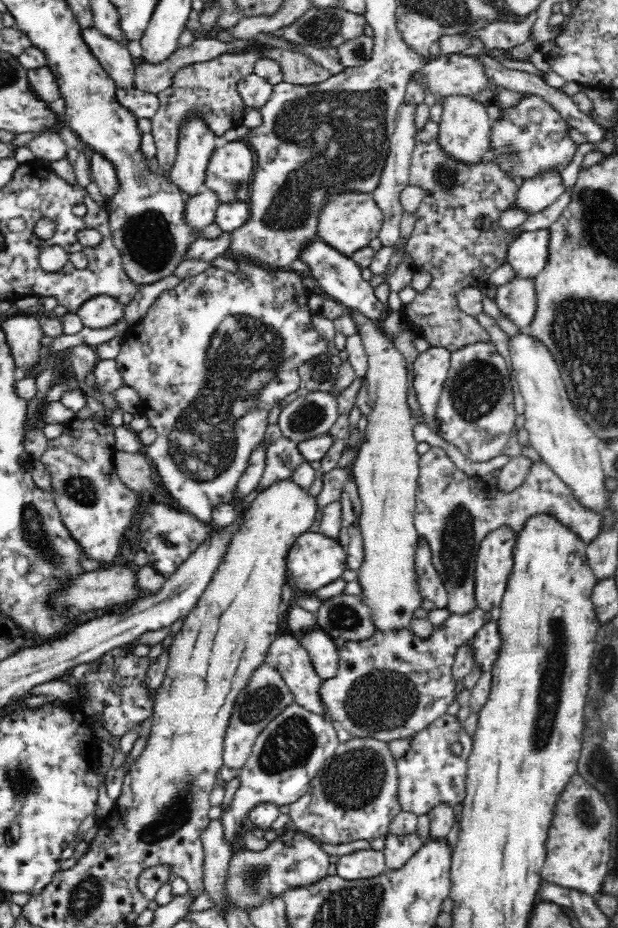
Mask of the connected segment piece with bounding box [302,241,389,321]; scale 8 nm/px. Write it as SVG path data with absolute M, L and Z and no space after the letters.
M318 241L303 252L302 260L309 265L310 275L317 279L320 286L325 288L326 296L329 298L342 302L347 307L357 308L377 321L382 318L384 312L389 311L388 305L376 297L372 284L362 278L362 268L357 265L357 262L351 256L342 254L325 241Z

